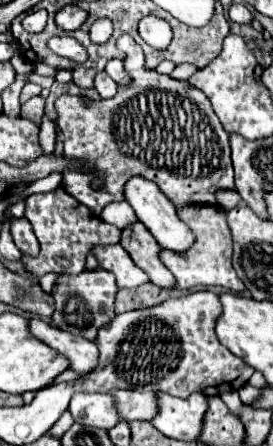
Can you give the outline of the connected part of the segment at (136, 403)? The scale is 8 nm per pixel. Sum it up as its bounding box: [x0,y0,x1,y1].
[112,390,156,420]

